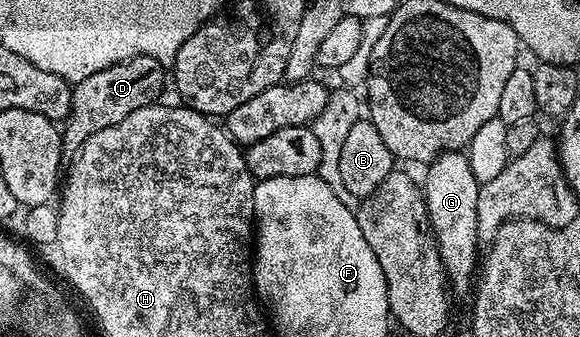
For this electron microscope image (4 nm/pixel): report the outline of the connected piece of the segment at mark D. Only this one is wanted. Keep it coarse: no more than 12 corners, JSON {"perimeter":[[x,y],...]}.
{"perimeter":[[137,55],[73,84],[63,152],[163,98],[168,75]]}

